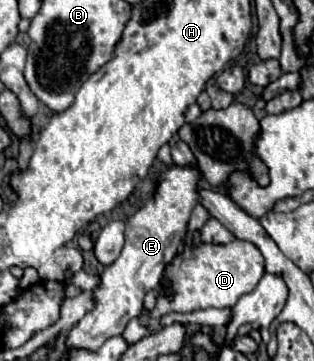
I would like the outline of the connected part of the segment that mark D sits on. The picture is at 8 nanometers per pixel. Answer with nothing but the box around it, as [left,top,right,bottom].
[123,239,265,345]

